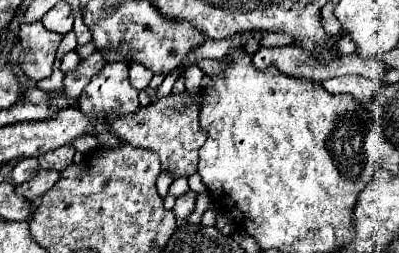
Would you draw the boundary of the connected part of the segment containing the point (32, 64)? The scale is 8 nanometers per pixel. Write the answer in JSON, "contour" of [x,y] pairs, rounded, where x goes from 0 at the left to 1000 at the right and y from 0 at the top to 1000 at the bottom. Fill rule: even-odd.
{"contour":[[[88,83],[58,91],[48,115],[48,146],[58,186],[68,194],[68,209],[48,233],[63,296],[88,320],[123,304],[158,142],[113,115],[103,83]]]}

